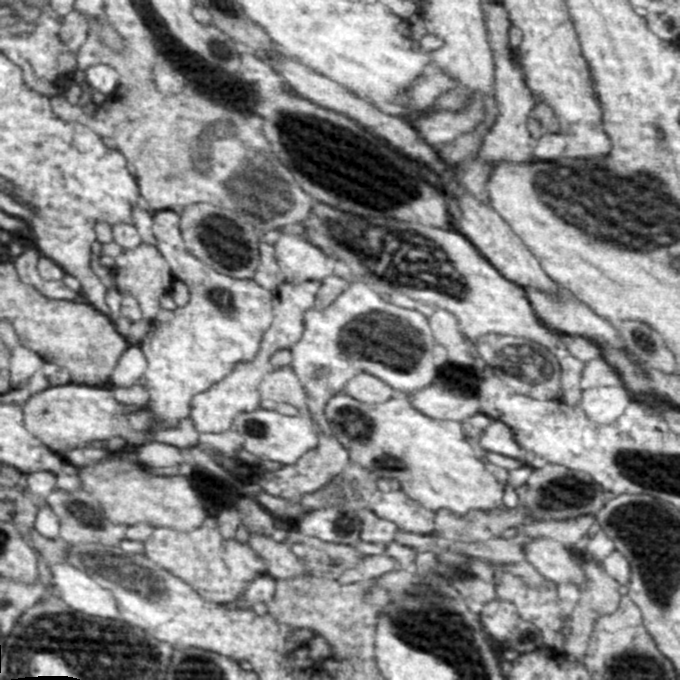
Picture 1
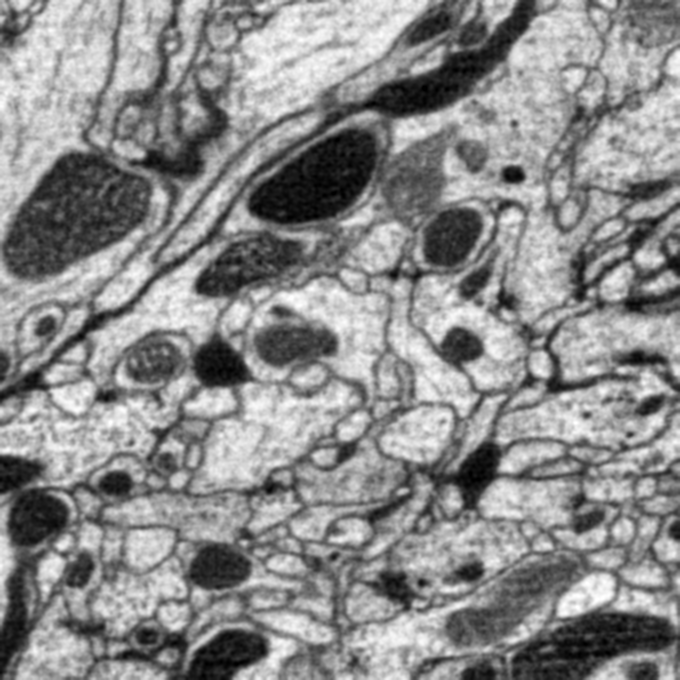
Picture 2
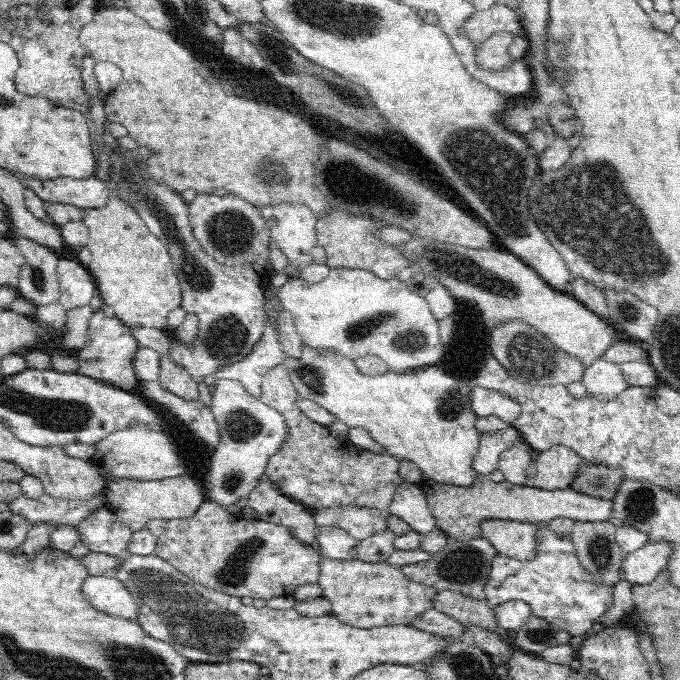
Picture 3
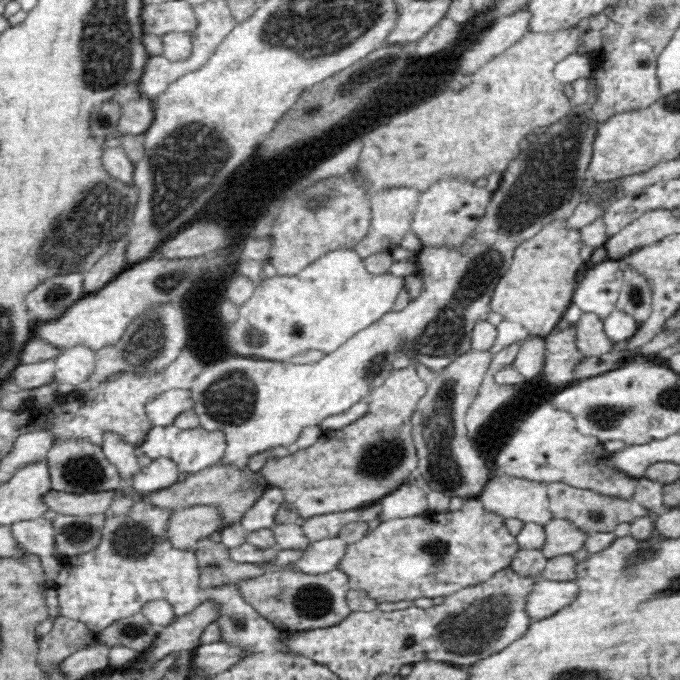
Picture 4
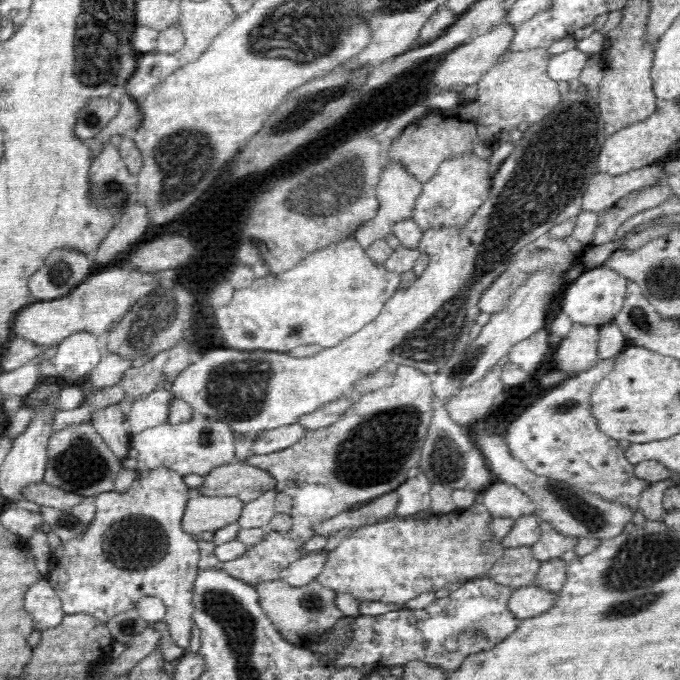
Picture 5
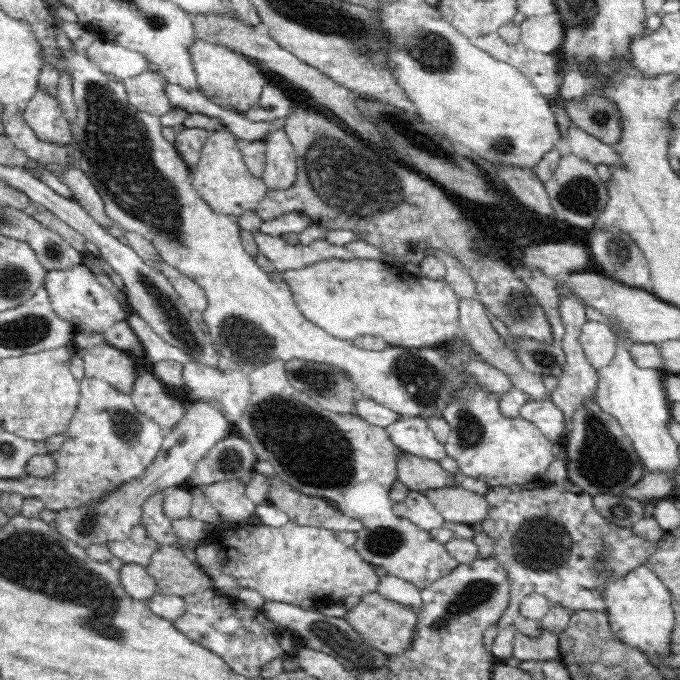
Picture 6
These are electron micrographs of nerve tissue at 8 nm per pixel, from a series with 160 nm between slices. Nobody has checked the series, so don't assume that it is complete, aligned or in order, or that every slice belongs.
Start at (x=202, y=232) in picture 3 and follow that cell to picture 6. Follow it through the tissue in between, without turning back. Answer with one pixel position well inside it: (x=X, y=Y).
(x=220, y=178)

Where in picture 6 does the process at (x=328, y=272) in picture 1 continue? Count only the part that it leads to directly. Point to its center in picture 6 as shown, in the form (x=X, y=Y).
(x=279, y=174)

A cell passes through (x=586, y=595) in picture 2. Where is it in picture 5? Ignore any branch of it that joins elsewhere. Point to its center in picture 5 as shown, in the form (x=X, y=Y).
(x=527, y=602)

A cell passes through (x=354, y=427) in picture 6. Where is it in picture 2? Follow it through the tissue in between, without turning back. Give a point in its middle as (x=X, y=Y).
(x=363, y=475)

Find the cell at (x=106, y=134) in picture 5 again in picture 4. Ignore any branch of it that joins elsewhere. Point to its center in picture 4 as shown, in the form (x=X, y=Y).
(x=137, y=116)

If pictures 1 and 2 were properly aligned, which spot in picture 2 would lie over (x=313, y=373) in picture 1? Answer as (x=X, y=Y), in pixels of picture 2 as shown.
(x=366, y=373)

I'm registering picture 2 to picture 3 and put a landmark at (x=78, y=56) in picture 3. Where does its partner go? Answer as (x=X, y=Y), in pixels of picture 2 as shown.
(x=601, y=56)

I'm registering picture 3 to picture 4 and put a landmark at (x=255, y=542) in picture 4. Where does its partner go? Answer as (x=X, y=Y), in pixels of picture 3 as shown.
(x=424, y=542)

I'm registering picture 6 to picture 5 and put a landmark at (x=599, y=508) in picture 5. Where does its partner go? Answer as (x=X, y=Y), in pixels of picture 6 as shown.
(x=80, y=508)

